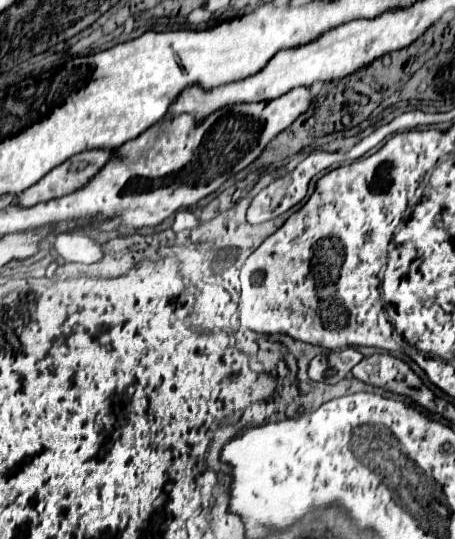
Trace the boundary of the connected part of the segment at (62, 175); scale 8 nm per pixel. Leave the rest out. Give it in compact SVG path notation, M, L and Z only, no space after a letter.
M92 149L92 151L78 153L76 157L70 157L64 165L52 169L48 177L42 177L40 185L32 185L32 189L26 189L20 195L18 203L30 207L40 201L50 201L76 191L78 187L86 185L104 167L110 155L112 155L110 151Z

